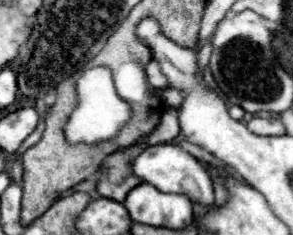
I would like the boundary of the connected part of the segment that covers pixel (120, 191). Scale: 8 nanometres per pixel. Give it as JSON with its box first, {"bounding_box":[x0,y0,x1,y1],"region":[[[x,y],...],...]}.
{"bounding_box":[96,146,142,202],"region":[[[132,146],[128,150],[116,152],[114,156],[108,156],[104,160],[102,170],[100,170],[102,176],[96,186],[100,196],[116,200],[116,202],[124,202],[126,194],[142,182],[132,172],[132,164],[140,152],[142,152],[140,146]]]}

